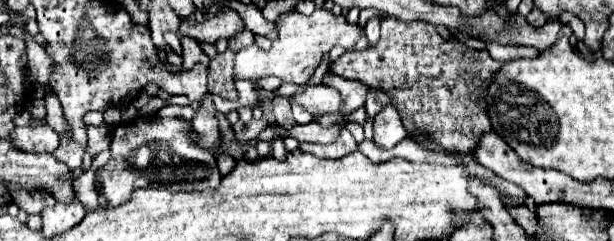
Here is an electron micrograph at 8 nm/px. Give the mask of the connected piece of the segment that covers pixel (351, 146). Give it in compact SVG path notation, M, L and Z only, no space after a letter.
M343 128L339 132L339 138L335 142L329 142L329 144L309 144L309 142L301 142L299 144L299 150L309 152L309 154L315 154L319 158L341 158L341 156L347 156L347 154L355 152L357 150L357 142L349 134L349 130Z

